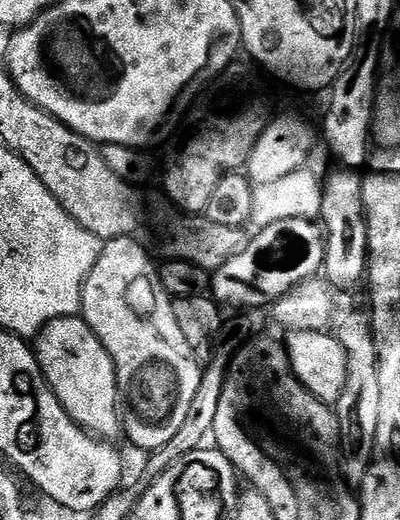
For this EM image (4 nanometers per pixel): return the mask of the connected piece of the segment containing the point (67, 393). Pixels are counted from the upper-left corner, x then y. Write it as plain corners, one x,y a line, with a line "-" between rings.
83,317
50,320
34,339
34,353
39,377
76,425
101,440
112,440
115,434
121,433
116,404
116,369
106,348

